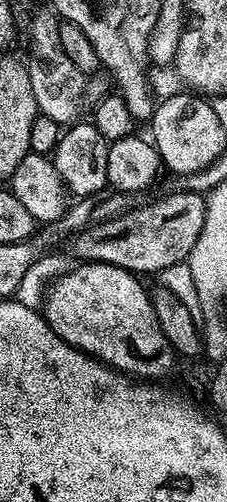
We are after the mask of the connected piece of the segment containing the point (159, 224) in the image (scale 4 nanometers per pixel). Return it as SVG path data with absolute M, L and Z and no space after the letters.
M178 189L174 195L165 195L154 203L145 203L114 219L105 219L102 223L90 222L72 236L73 244L68 254L77 261L115 265L141 277L146 277L152 271L165 271L176 263L184 264L191 249L195 249L195 241L199 241L199 233L203 233L205 200L204 194Z

